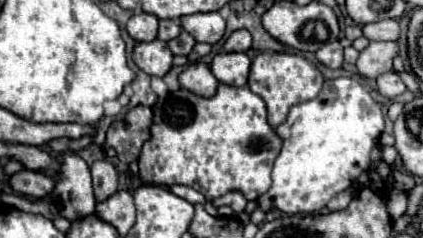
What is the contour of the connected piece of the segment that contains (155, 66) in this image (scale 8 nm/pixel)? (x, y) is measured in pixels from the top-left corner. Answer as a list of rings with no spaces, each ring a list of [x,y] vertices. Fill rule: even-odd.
[[[152,40],[152,42],[138,42],[132,54],[132,60],[140,70],[150,76],[164,76],[172,66],[172,52],[166,42]]]

